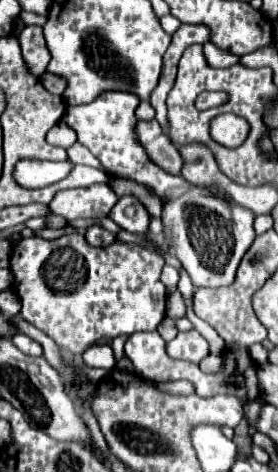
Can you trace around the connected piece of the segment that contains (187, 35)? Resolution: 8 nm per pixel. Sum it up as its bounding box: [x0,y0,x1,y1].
[149,25,209,133]

